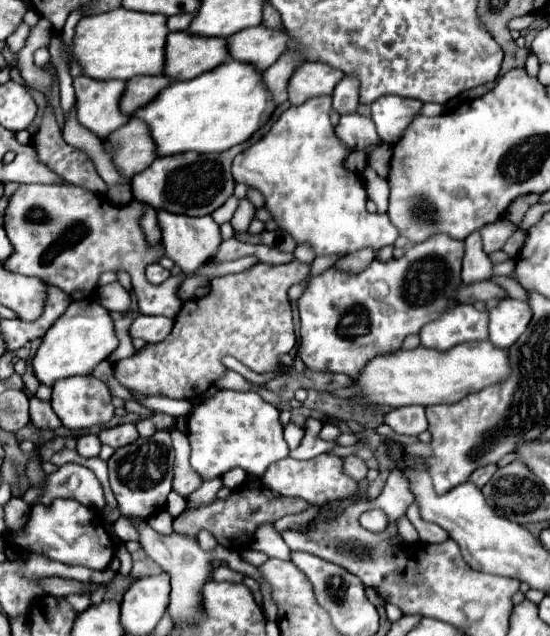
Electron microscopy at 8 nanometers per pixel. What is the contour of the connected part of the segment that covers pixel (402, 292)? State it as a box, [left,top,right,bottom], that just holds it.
[297,235,463,379]

